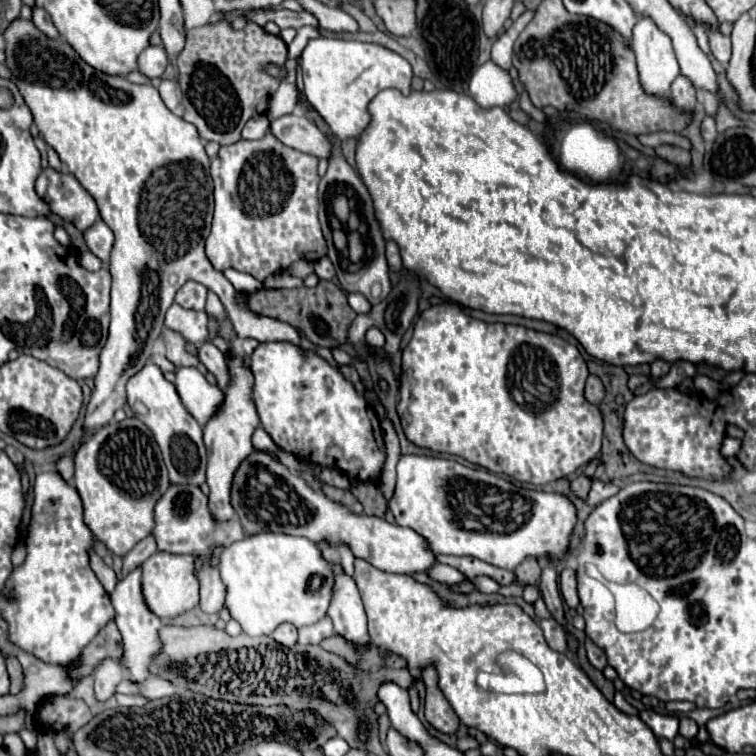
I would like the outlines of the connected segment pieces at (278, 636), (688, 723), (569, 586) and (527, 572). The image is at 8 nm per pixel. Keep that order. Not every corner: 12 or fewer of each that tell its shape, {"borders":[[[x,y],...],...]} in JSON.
{"borders":[[[282,623],[274,631],[276,643],[292,647],[298,639],[294,625]],[[690,717],[680,719],[682,737],[694,739],[698,733],[696,721]],[[576,571],[560,573],[560,593],[568,607],[578,607]],[[526,557],[516,567],[522,585],[538,585],[540,563]]]}

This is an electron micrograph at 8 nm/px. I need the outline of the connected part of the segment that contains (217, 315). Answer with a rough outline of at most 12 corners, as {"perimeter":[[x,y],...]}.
{"perimeter":[[212,291],[206,299],[206,313],[220,321],[226,317],[218,295]]}

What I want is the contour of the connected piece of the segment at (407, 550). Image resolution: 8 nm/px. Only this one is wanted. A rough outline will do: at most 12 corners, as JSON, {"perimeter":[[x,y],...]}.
{"perimeter":[[264,451],[232,483],[248,535],[344,541],[388,573],[436,565],[426,539],[352,513]]}

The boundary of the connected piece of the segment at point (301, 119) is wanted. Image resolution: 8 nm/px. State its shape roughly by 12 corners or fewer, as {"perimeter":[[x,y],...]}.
{"perimeter":[[302,113],[272,121],[288,147],[330,157],[328,137]]}

